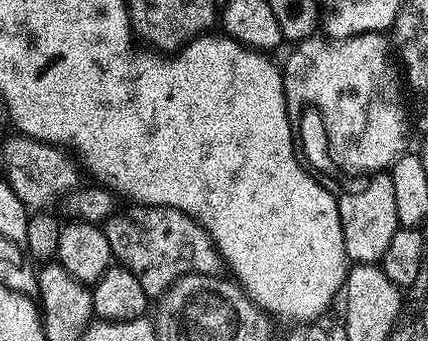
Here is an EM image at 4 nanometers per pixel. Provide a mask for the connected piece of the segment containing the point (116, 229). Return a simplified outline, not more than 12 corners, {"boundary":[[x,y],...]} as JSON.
{"boundary":[[137,205],[104,222],[113,261],[151,299],[223,260],[175,207]]}

